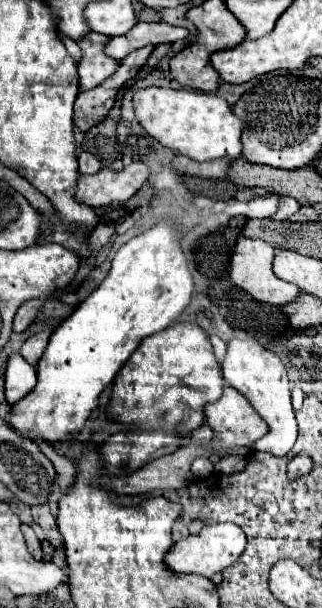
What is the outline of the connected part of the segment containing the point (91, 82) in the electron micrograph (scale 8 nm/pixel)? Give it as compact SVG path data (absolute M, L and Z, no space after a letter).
M90 32L84 36L84 42L78 44L84 52L82 62L78 62L80 90L90 90L90 88L102 84L108 76L112 76L118 70L120 60L110 58L104 50L108 40L110 40L110 36L106 36L106 34Z

